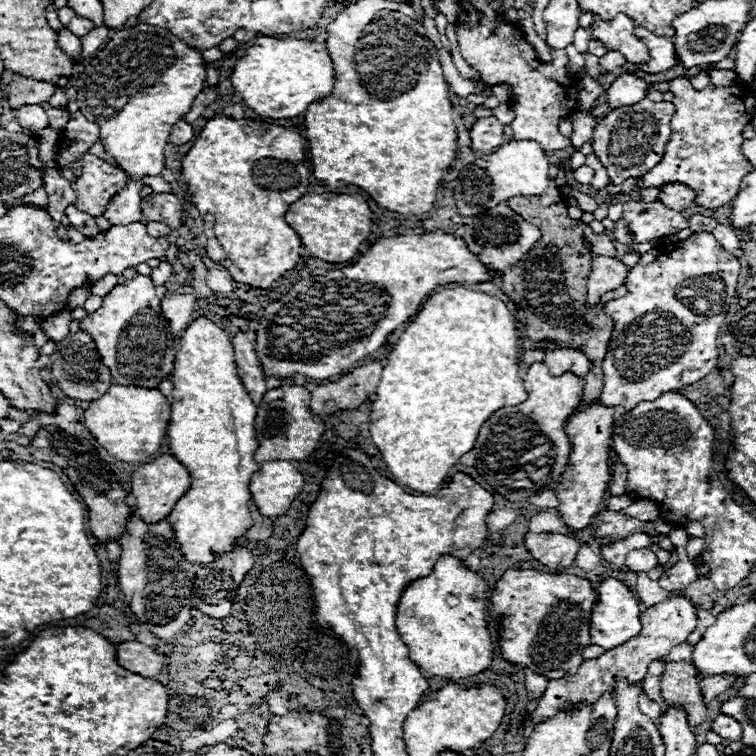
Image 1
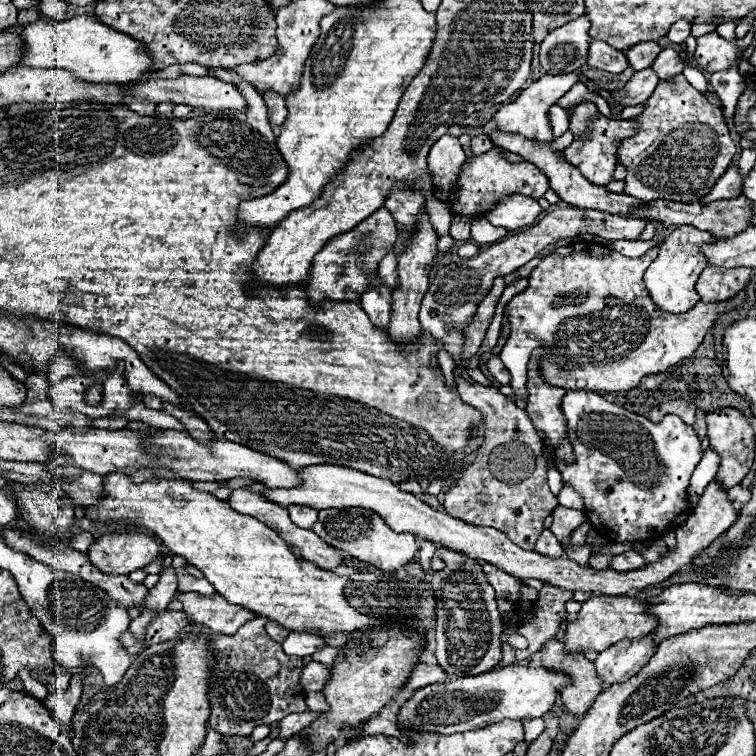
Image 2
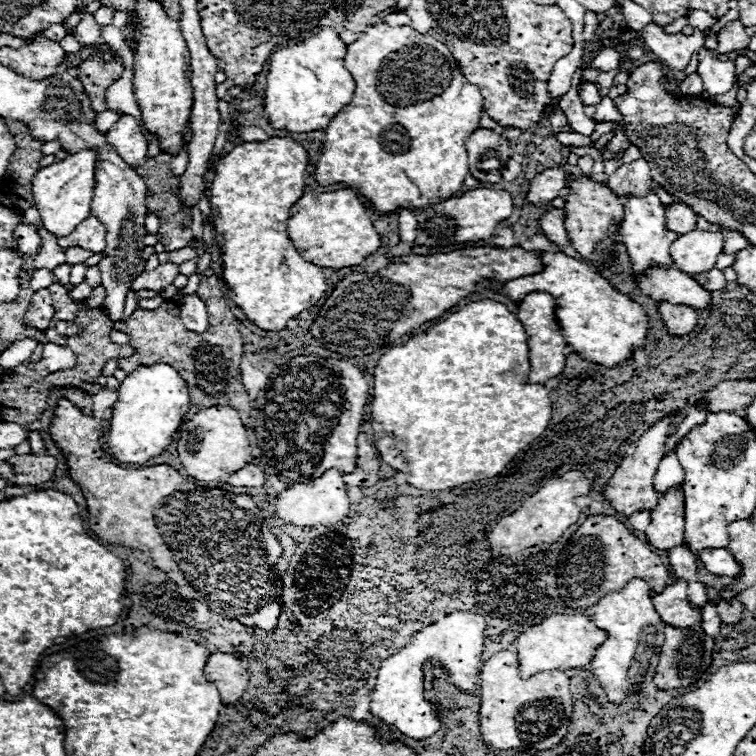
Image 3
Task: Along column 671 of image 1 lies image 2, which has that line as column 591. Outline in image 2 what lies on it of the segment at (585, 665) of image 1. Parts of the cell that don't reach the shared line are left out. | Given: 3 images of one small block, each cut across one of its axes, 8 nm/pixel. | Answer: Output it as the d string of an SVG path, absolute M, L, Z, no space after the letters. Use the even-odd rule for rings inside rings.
M592 596L582 604L582 610L576 614L576 620L566 624L564 630L564 650L568 654L580 654L584 650L602 652L612 644L624 638L644 638L656 628L656 620L648 614L646 600L630 596Z

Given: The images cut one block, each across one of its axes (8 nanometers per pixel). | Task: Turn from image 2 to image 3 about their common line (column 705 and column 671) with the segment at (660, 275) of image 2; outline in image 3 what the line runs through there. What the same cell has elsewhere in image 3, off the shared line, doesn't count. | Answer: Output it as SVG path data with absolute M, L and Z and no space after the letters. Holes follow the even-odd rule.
M650 192L644 198L630 198L624 202L624 220L618 228L622 242L626 246L626 252L630 256L634 274L644 274L648 268L660 266L660 268L674 268L674 262L670 260L670 246L678 238L676 232L670 232L666 228L664 218L664 204L658 200L654 192Z

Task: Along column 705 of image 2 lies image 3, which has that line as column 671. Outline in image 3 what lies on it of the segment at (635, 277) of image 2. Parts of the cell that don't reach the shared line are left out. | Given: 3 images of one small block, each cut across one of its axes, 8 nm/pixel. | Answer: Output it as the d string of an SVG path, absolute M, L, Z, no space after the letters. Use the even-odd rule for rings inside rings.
M660 302L658 306L658 314L666 326L668 334L674 336L686 336L690 334L696 324L698 324L698 316L696 310L684 304L670 304L670 302Z

